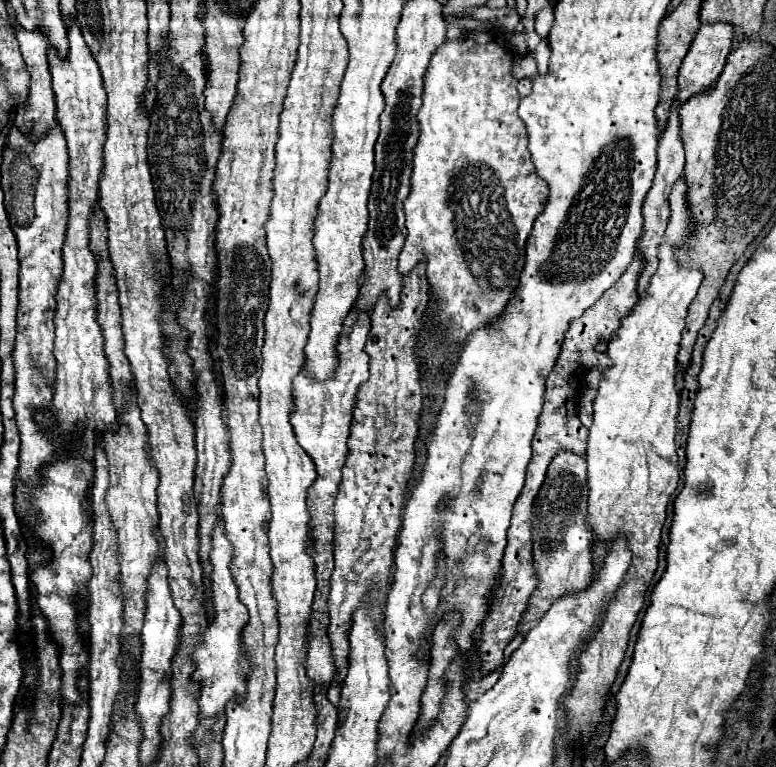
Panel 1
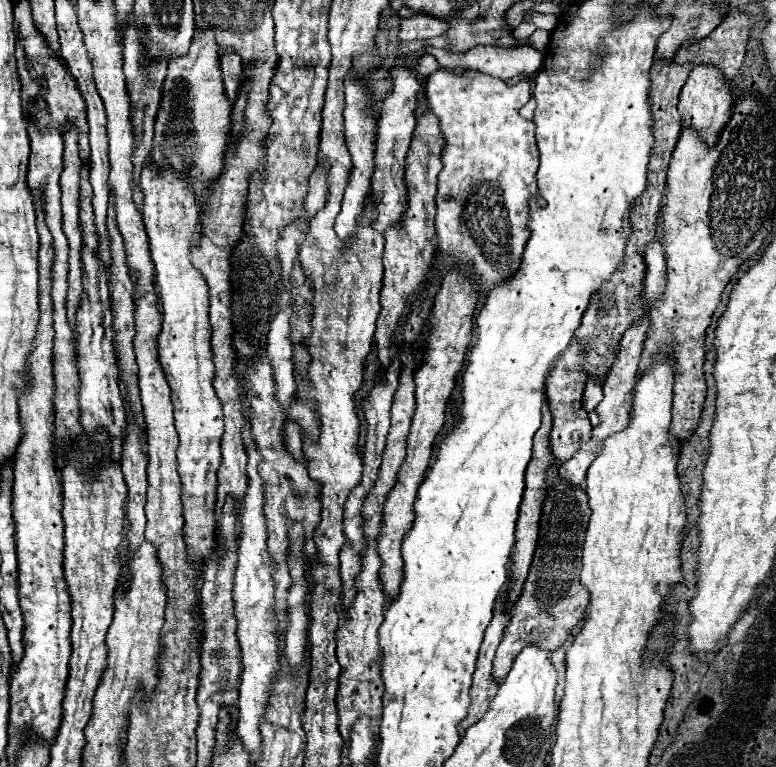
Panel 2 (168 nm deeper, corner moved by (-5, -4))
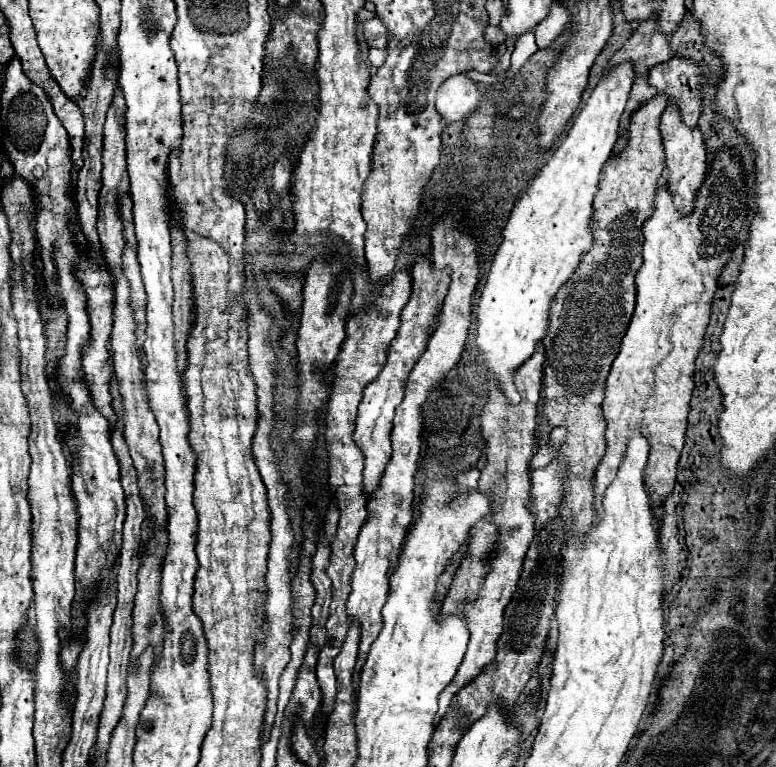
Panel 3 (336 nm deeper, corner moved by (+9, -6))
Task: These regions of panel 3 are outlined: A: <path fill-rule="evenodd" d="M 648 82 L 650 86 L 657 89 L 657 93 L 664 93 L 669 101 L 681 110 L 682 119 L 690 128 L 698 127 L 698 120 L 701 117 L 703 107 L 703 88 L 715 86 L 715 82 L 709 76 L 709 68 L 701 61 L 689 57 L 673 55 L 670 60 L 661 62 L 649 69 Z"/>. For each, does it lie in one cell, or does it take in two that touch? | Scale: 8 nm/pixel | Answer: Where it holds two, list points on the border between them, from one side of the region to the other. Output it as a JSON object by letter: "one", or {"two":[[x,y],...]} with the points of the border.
{"A":"one"}

